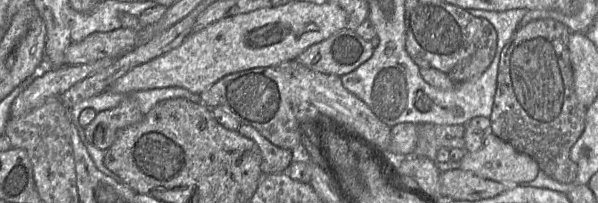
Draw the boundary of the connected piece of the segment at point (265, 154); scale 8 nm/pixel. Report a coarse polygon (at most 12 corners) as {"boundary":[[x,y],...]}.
{"boundary":[[252,126],[238,133],[252,139],[262,155],[263,175],[284,173],[292,150],[274,145]]}

